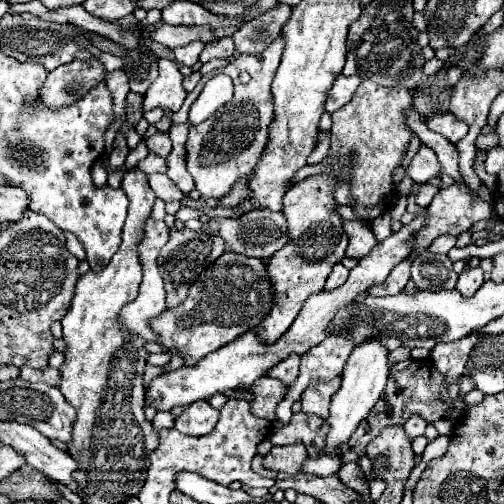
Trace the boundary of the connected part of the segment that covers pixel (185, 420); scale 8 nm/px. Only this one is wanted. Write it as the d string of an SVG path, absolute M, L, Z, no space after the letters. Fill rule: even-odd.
M198 400L184 408L184 412L176 418L176 428L188 436L204 436L210 434L220 418L220 412L212 408L208 402Z

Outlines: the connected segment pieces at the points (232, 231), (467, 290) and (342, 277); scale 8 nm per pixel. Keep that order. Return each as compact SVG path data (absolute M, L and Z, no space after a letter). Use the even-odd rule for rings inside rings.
M252 210L246 216L224 220L218 234L224 238L228 252L260 260L274 256L290 240L284 216L266 210Z
M470 268L470 270L464 270L460 276L458 276L458 284L456 284L456 290L460 290L460 294L464 296L472 296L472 292L476 292L480 288L480 284L484 282L484 272L482 268Z
M338 262L334 268L332 268L332 272L330 272L330 276L328 276L328 280L326 280L326 286L324 286L324 290L326 292L332 292L332 290L336 290L338 286L342 286L344 282L346 282L346 278L348 278L348 270Z

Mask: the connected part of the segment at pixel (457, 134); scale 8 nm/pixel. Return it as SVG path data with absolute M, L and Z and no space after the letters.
M444 112L444 114L434 114L426 120L428 128L442 134L446 140L450 142L458 142L460 138L466 136L468 132L468 124L464 124L464 120L456 120L456 116L452 116L452 112Z

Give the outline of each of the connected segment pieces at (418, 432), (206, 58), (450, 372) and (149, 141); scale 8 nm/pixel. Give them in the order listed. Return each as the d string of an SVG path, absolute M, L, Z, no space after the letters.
M412 416L412 418L404 424L406 436L408 436L410 440L414 440L414 438L422 436L422 434L424 434L424 428L426 428L426 420L424 420L424 418L420 418L420 416Z
M220 38L220 40L204 46L204 50L202 50L202 54L200 54L200 62L206 64L206 62L210 62L210 60L214 60L214 58L230 58L232 52L234 52L232 40L230 40L230 38Z
M477 333L466 336L464 340L456 340L452 344L436 344L436 348L432 350L432 360L436 364L436 368L450 380L454 382L458 376L462 376L466 372L466 362L468 362L468 354L472 350L472 346L478 342L478 338L482 336Z
M158 133L145 139L145 144L150 152L154 152L163 158L167 158L172 150L172 142L168 134Z

